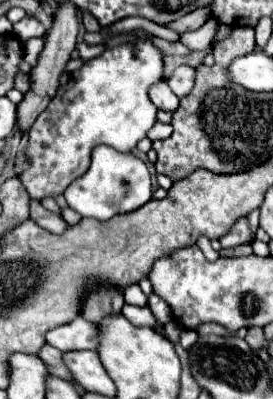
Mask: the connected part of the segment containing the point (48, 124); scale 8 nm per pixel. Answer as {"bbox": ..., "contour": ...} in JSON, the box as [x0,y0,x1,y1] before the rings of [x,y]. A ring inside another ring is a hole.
{"bbox":[18,40,162,202],"contour":[[[138,40],[136,44],[122,44],[116,48],[106,48],[98,58],[84,62],[84,66],[72,72],[70,82],[60,86],[56,96],[50,100],[48,108],[38,116],[34,126],[28,132],[28,148],[26,158],[30,162],[28,170],[24,170],[18,178],[22,180],[26,192],[32,200],[42,202],[44,198],[56,198],[62,194],[68,184],[80,178],[90,166],[90,152],[98,144],[112,146],[118,152],[130,152],[136,144],[146,136],[146,132],[156,122],[158,108],[148,100],[150,84],[162,80],[162,54],[152,42]]]}

